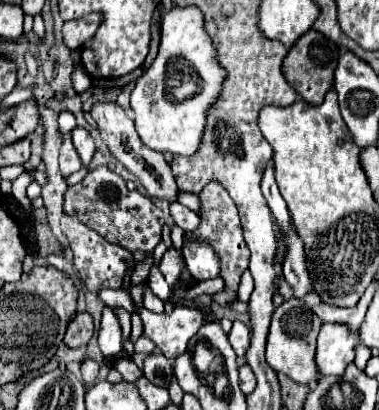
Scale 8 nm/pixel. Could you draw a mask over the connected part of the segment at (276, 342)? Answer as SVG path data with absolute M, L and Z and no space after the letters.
M290 298L282 302L270 322L270 332L268 332L268 344L266 344L266 360L276 372L284 372L288 378L292 378L298 384L312 384L318 380L316 372L316 362L314 362L314 352L316 352L316 336L320 330L322 322L320 318L302 302L296 298Z

